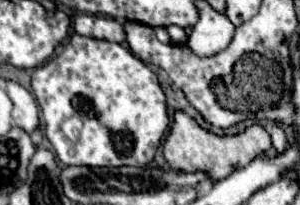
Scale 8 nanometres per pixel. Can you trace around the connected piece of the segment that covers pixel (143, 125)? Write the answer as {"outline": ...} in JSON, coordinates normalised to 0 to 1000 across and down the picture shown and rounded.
{"outline":[[[243,161],[197,268],[110,346],[103,424],[143,541],[157,678],[183,717],[183,746],[210,805],[477,815],[510,785],[530,688],[563,600],[550,454],[537,444],[517,356],[410,210],[370,210]]]}

